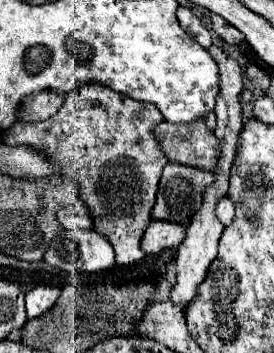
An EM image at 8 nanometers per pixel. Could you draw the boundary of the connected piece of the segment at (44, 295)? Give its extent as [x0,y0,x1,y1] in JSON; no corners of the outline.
[25,286,61,318]

